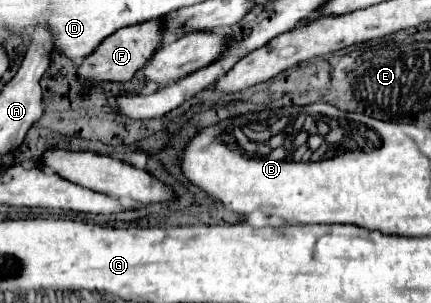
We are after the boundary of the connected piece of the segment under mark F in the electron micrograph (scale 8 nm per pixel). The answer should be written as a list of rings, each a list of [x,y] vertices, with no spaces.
[[[151,19],[139,25],[123,27],[117,33],[109,35],[91,55],[83,59],[83,63],[77,67],[77,77],[85,85],[99,85],[99,83],[123,83],[129,81],[155,53],[155,49],[161,45],[161,19]]]

